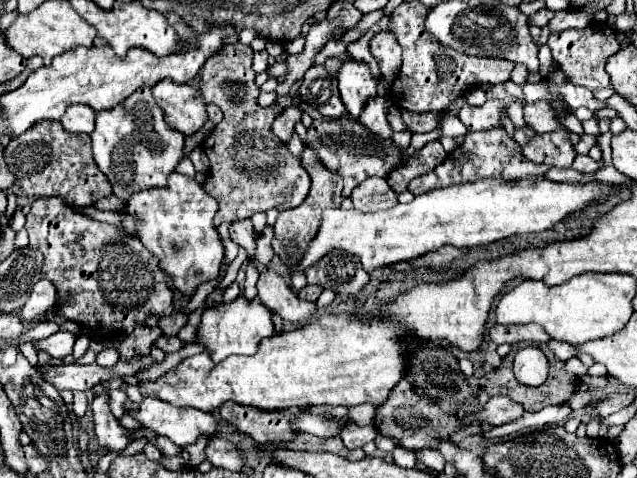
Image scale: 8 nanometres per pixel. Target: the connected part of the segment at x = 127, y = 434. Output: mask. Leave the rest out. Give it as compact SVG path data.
M108 395L94 397L90 407L94 411L94 427L96 427L98 447L106 449L106 453L120 453L132 441L138 441L142 437L146 437L150 441L157 437L156 433L148 431L148 429L124 429L116 421L116 417L110 413Z

